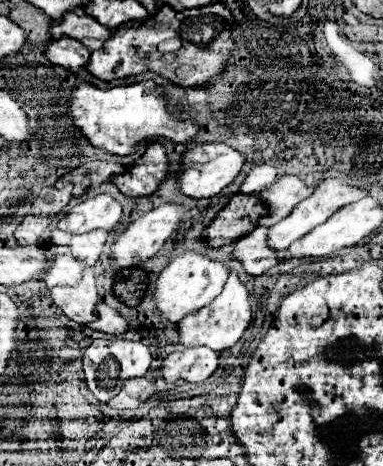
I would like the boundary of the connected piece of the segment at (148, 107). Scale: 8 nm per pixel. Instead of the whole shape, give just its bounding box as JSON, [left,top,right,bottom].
[69,82,201,154]

